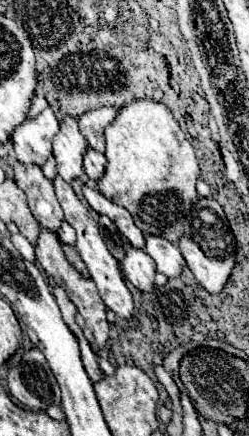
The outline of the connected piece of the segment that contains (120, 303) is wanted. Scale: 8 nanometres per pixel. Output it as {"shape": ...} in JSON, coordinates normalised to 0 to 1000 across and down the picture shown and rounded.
{"shape":[[[229,401],[221,415],[213,415],[213,424],[221,424],[229,461],[237,461],[245,475],[253,475],[261,507],[309,530],[309,562],[301,562],[301,567],[309,567],[309,580],[317,580],[325,599],[349,608],[349,622],[357,622],[365,640],[382,644],[414,695],[422,695],[446,713],[462,713],[470,727],[518,732],[518,727],[534,722],[534,686],[526,686],[526,672],[518,672],[518,663],[510,663],[510,654],[502,654],[502,644],[494,644],[494,631],[478,626],[478,612],[470,612],[478,603],[470,603],[470,594],[430,576],[414,548],[398,544],[390,507],[373,502],[373,493],[357,489],[357,479],[317,461],[317,452],[301,447],[301,438],[285,433],[277,420],[261,420],[261,415]]]}

